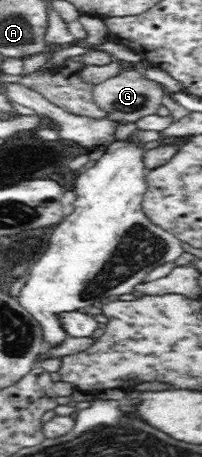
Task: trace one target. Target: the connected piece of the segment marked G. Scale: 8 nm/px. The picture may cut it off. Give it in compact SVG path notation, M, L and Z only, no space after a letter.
M131 67L120 72L118 76L94 85L92 94L94 102L110 113L110 119L128 123L156 113L161 106L161 100L168 96L168 91L160 83L149 80L143 69Z

